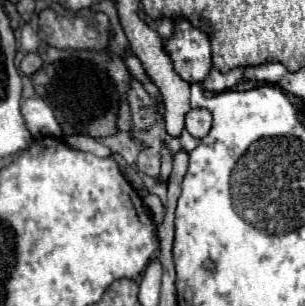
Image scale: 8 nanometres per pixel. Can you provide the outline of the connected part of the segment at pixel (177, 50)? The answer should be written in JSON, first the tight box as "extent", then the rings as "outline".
{"extent":[165,18,211,84],"outline":[[[187,18],[175,20],[175,30],[165,44],[175,72],[189,84],[203,82],[211,68],[211,40],[209,34],[193,26]]]}

